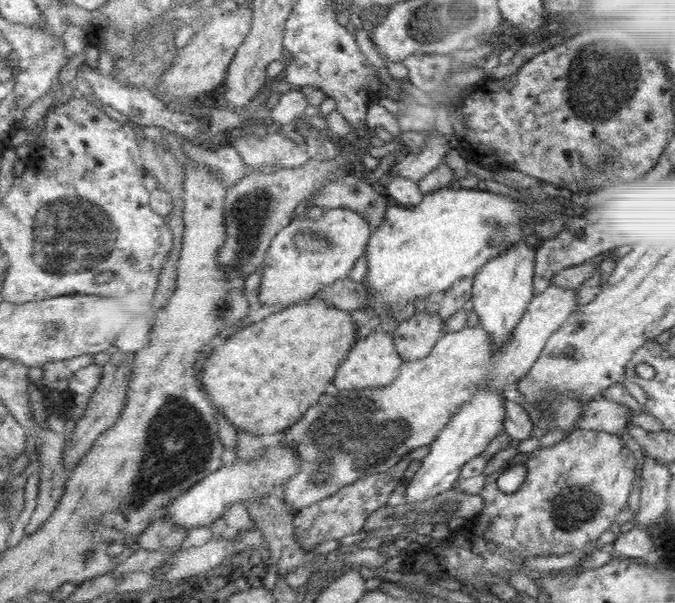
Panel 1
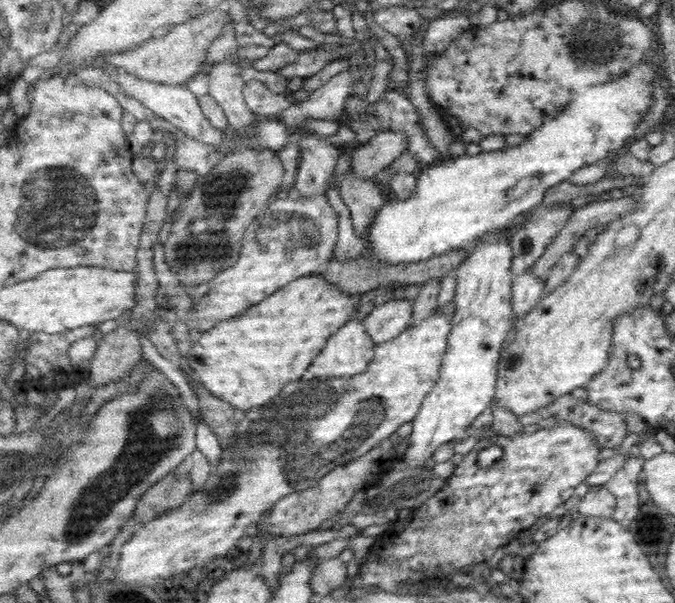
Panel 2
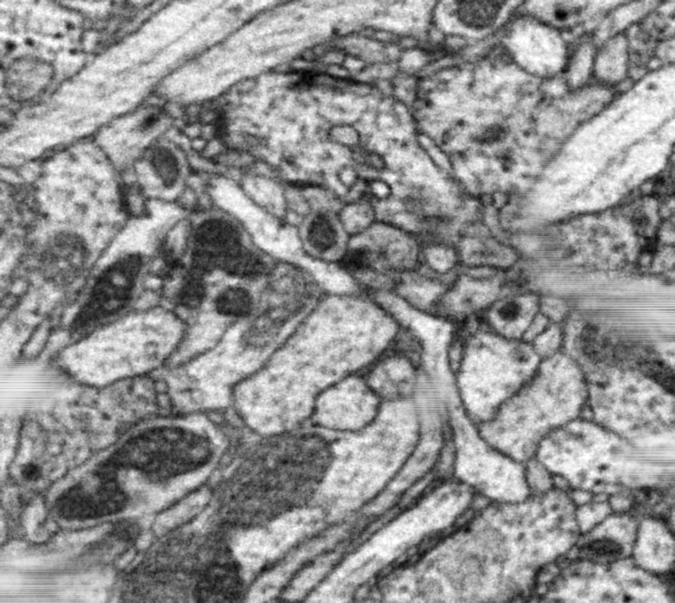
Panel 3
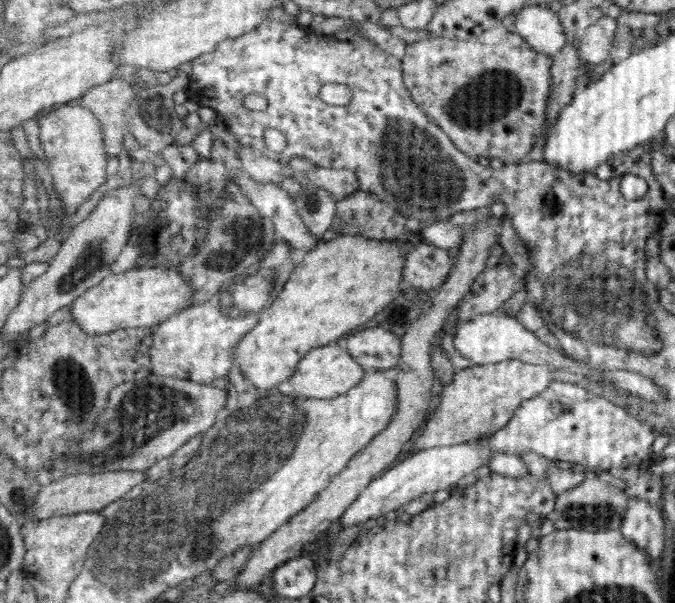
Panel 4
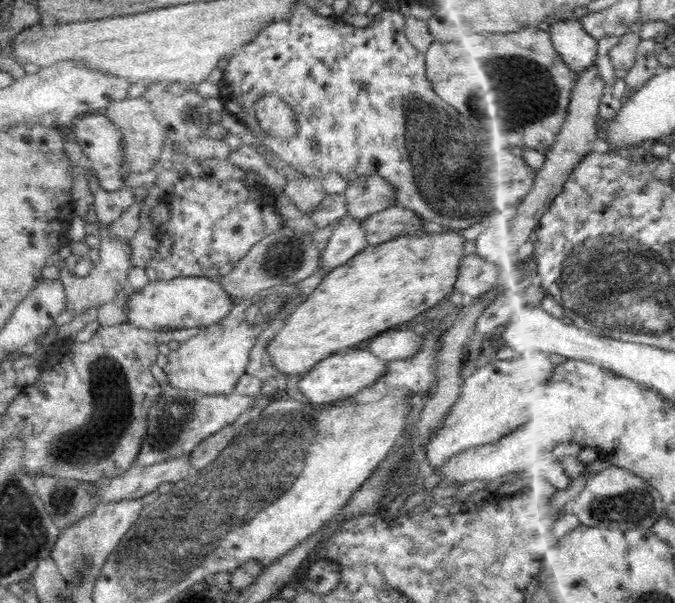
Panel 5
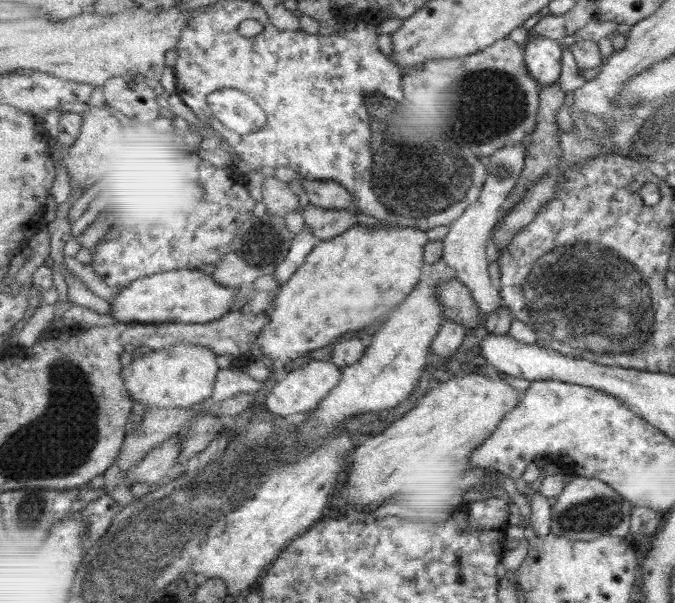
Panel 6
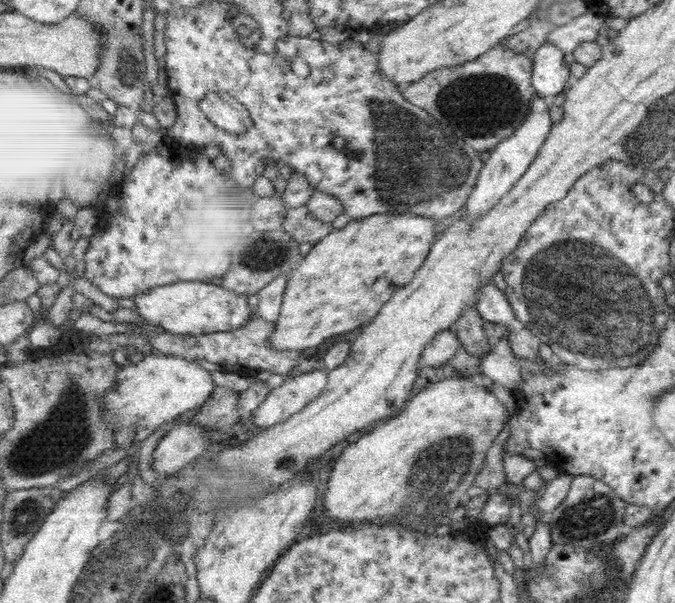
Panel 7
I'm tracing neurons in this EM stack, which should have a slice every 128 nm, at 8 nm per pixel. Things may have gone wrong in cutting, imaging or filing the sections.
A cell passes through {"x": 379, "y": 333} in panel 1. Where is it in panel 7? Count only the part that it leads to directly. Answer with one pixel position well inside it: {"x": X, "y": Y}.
{"x": 300, "y": 393}

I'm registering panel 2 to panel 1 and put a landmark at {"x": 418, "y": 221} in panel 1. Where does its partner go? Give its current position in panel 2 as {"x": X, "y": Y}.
{"x": 403, "y": 199}

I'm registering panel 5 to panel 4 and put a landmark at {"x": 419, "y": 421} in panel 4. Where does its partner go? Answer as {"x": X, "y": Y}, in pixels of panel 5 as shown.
{"x": 452, "y": 413}

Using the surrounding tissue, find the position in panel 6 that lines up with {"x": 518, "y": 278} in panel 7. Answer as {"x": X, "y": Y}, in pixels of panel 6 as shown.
{"x": 517, "y": 282}

